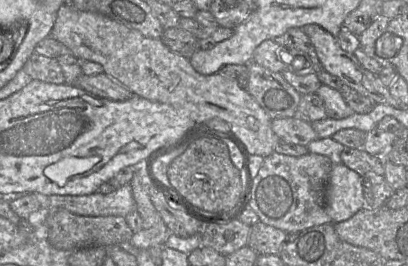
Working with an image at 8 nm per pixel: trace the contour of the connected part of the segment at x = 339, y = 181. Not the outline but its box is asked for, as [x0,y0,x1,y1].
[325,163,365,224]

